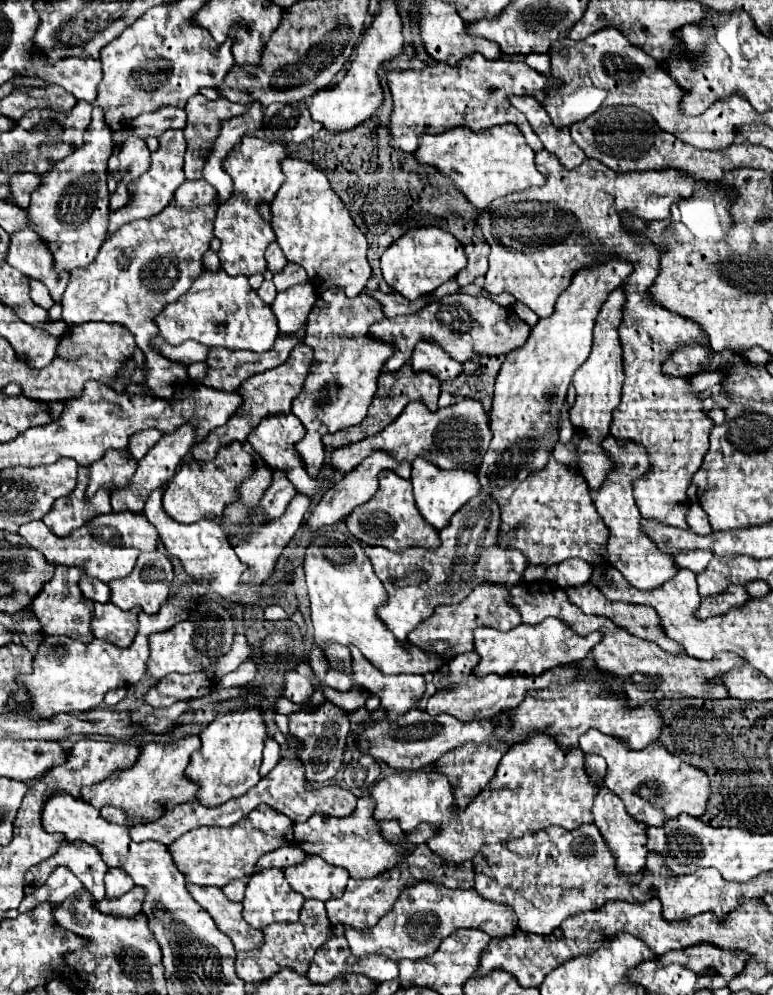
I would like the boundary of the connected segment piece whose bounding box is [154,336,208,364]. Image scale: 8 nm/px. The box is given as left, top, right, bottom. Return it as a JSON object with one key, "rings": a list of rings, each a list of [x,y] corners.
{"rings":[[[158,336],[158,340],[154,340],[154,348],[164,352],[170,360],[178,360],[182,364],[204,362],[208,356],[208,348],[198,342],[192,342],[192,340],[188,340],[186,344],[180,344],[180,346],[170,346],[170,344],[166,344],[166,340],[162,340]]]}

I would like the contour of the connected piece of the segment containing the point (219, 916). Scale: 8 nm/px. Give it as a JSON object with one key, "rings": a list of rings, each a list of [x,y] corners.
{"rings":[[[188,884],[194,900],[214,918],[216,926],[220,932],[224,932],[236,952],[248,952],[248,950],[256,950],[260,948],[264,934],[256,928],[252,928],[244,918],[242,918],[242,904],[238,902],[230,902],[222,888],[216,886],[206,886],[206,888],[198,888],[194,884]]]}

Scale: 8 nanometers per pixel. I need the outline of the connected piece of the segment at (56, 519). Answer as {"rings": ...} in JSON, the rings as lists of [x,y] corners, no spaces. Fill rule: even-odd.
{"rings":[[[80,468],[76,492],[72,492],[62,500],[56,500],[50,512],[46,512],[42,518],[42,522],[56,536],[68,536],[72,530],[84,526],[90,518],[112,512],[110,492],[106,492],[106,488],[102,488],[102,492],[96,492],[92,500],[84,500],[84,490],[86,490],[86,468]]]}

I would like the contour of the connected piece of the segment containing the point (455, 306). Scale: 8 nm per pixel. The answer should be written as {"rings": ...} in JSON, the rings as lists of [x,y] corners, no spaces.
{"rings":[[[454,294],[454,296],[444,296],[440,300],[434,300],[426,308],[422,308],[422,312],[416,312],[410,316],[384,318],[378,326],[370,328],[370,334],[380,336],[382,340],[394,342],[396,352],[386,364],[386,370],[390,370],[390,372],[400,370],[412,358],[414,346],[422,340],[440,344],[448,352],[450,358],[464,364],[466,360],[470,360],[474,356],[508,354],[508,352],[520,348],[528,340],[530,326],[524,320],[516,318],[510,310],[512,308],[500,306],[500,304],[492,302],[490,298]]]}

